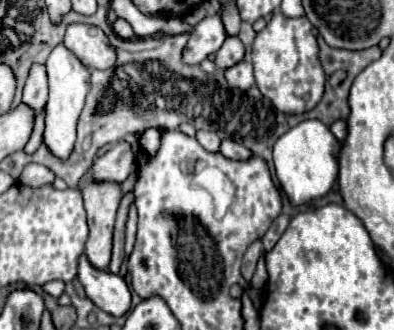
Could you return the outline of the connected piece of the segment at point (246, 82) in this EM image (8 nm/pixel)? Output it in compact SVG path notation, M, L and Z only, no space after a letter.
M241 61L241 63L233 65L233 67L229 67L229 69L225 71L225 79L229 81L229 85L233 85L233 87L237 87L237 89L241 89L241 91L245 91L245 89L249 89L249 87L255 85L253 67L251 67L251 63L247 63L247 61Z

